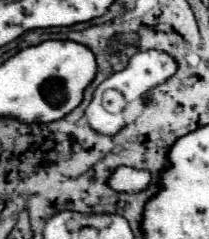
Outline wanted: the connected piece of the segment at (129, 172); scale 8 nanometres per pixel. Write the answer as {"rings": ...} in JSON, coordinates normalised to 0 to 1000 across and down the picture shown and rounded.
{"rings":[[[565,695],[517,745],[517,778],[560,803],[670,803],[718,762],[718,728],[699,711],[651,711],[612,695]]]}

